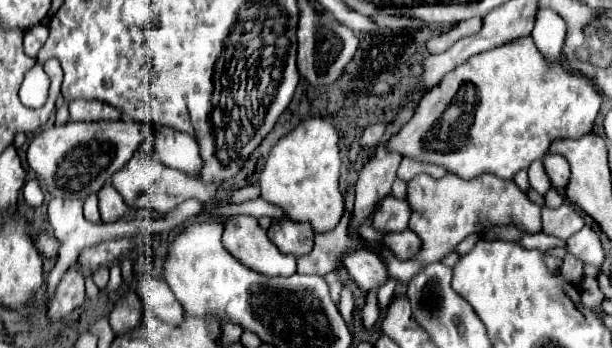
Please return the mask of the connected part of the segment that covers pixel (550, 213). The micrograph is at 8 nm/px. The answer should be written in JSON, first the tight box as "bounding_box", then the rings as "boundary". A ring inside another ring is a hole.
{"bounding_box":[543,204,585,240],"boundary":[[[567,204],[551,210],[551,208],[543,208],[543,232],[563,238],[567,240],[569,236],[573,236],[575,232],[579,232],[585,222],[579,216],[579,212]]]}

